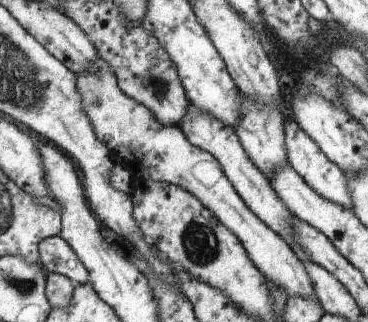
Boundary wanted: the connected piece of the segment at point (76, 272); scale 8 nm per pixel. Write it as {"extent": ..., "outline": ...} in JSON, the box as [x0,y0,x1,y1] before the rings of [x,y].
{"extent":[39,235,89,284],"outline":[[[60,235],[43,239],[39,243],[39,261],[47,273],[64,274],[78,284],[89,281],[89,273],[82,261]]]}

